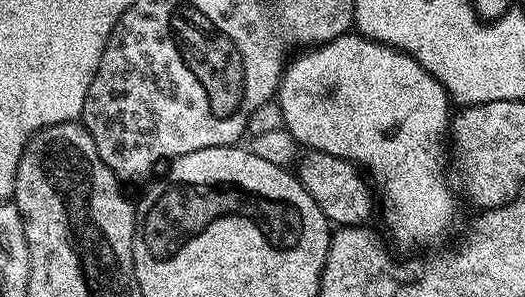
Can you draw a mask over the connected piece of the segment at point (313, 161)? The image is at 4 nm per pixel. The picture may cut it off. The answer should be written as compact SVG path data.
M307 151L300 156L297 162L297 176L299 182L305 187L305 191L313 195L317 207L321 207L327 220L336 226L363 225L370 222L367 220L370 219L374 209L376 212L377 197L368 178L350 161L328 153Z

